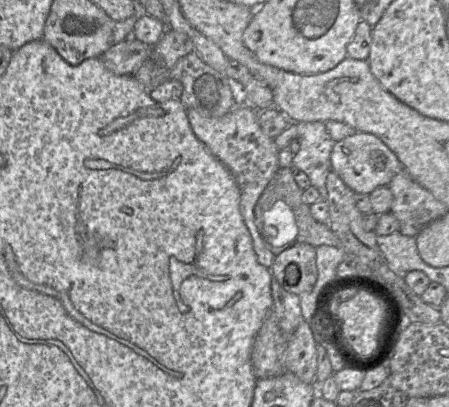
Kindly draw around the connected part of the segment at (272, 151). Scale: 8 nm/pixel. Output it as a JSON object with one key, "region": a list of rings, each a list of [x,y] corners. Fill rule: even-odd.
{"region":[[[239,101],[222,117],[204,116],[195,109],[187,109],[191,129],[200,142],[232,174],[240,191],[240,211],[252,238],[253,250],[260,264],[270,269],[275,255],[267,248],[255,224],[254,206],[263,190],[278,170],[279,149],[273,139],[262,131],[257,110]]]}

